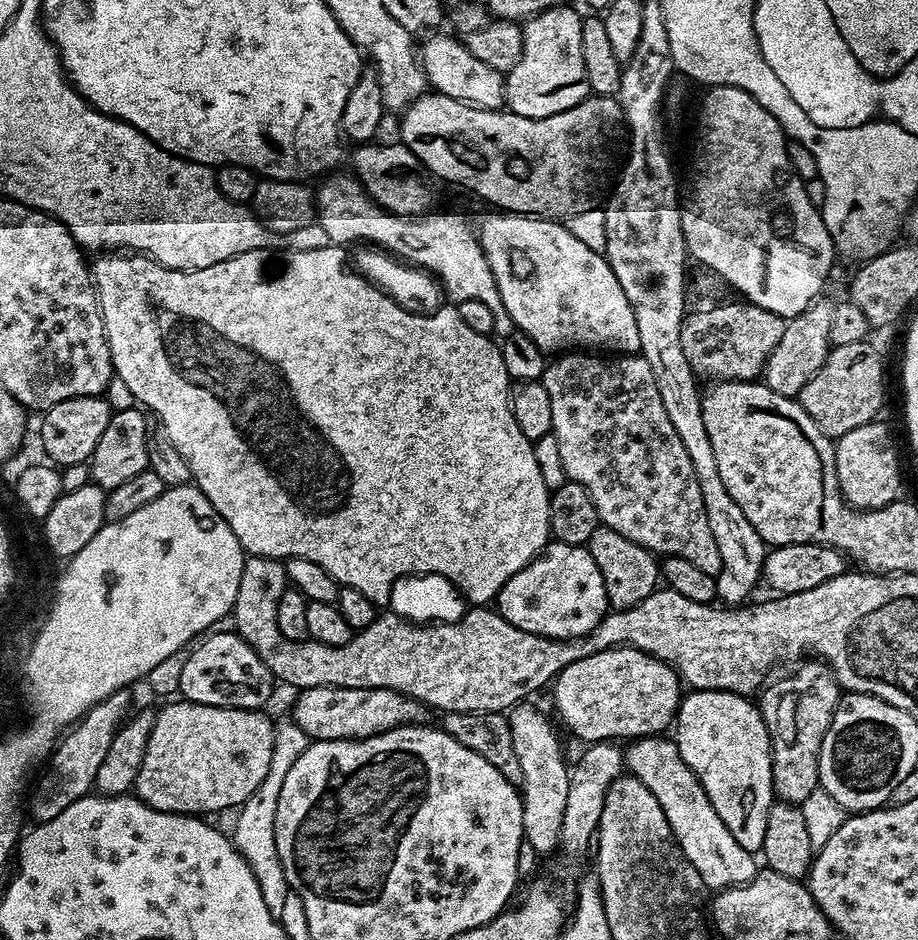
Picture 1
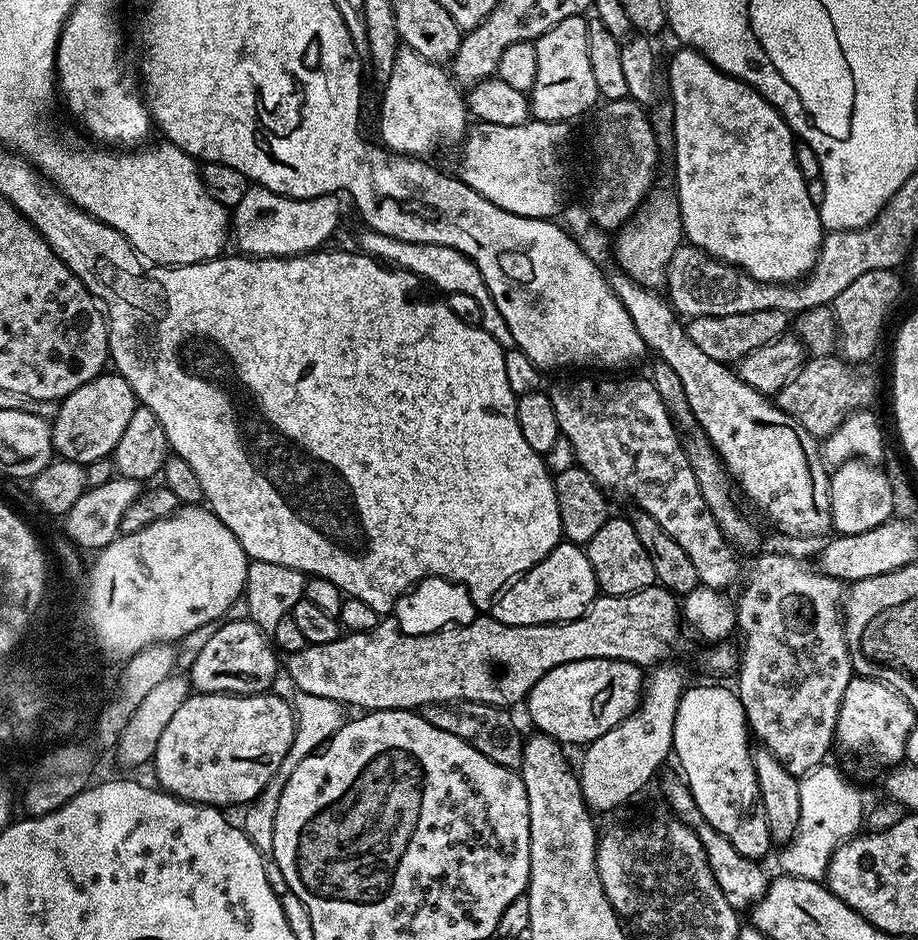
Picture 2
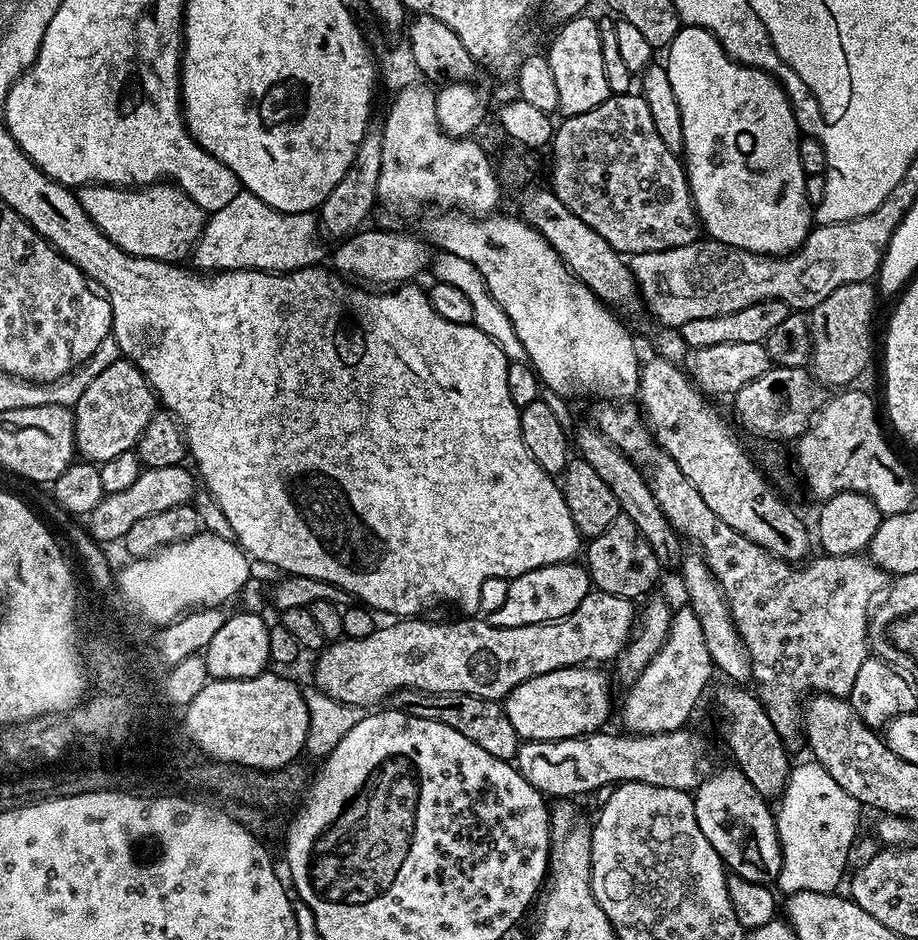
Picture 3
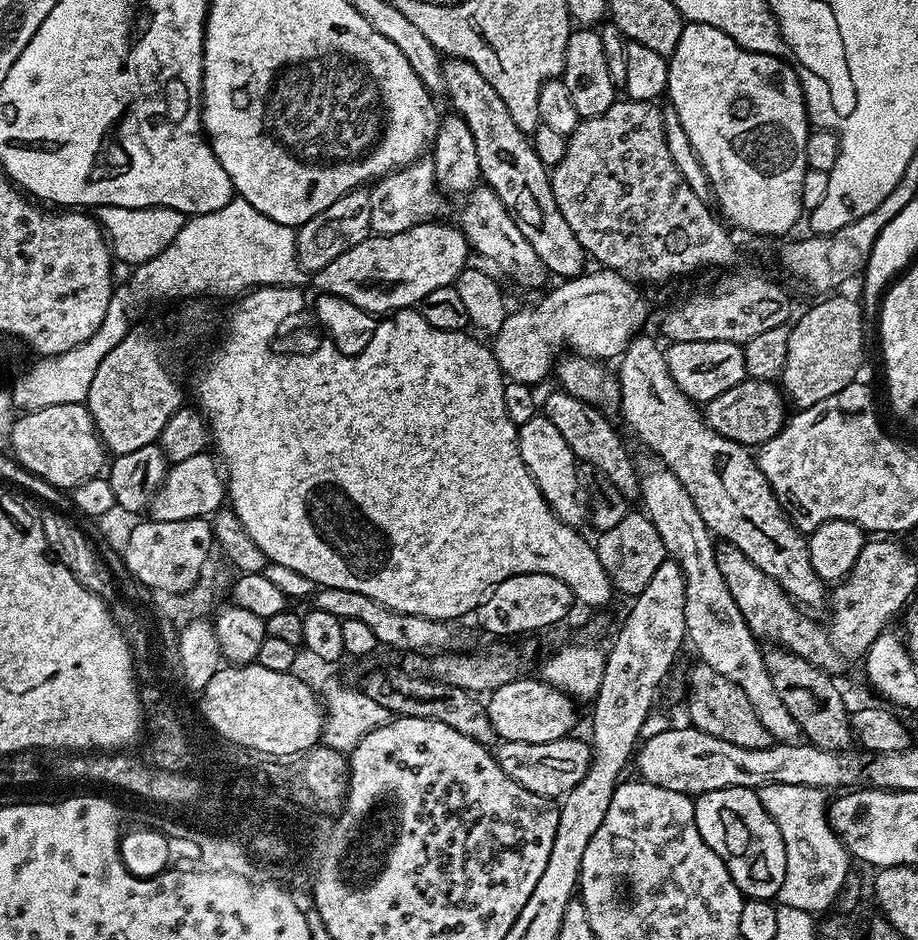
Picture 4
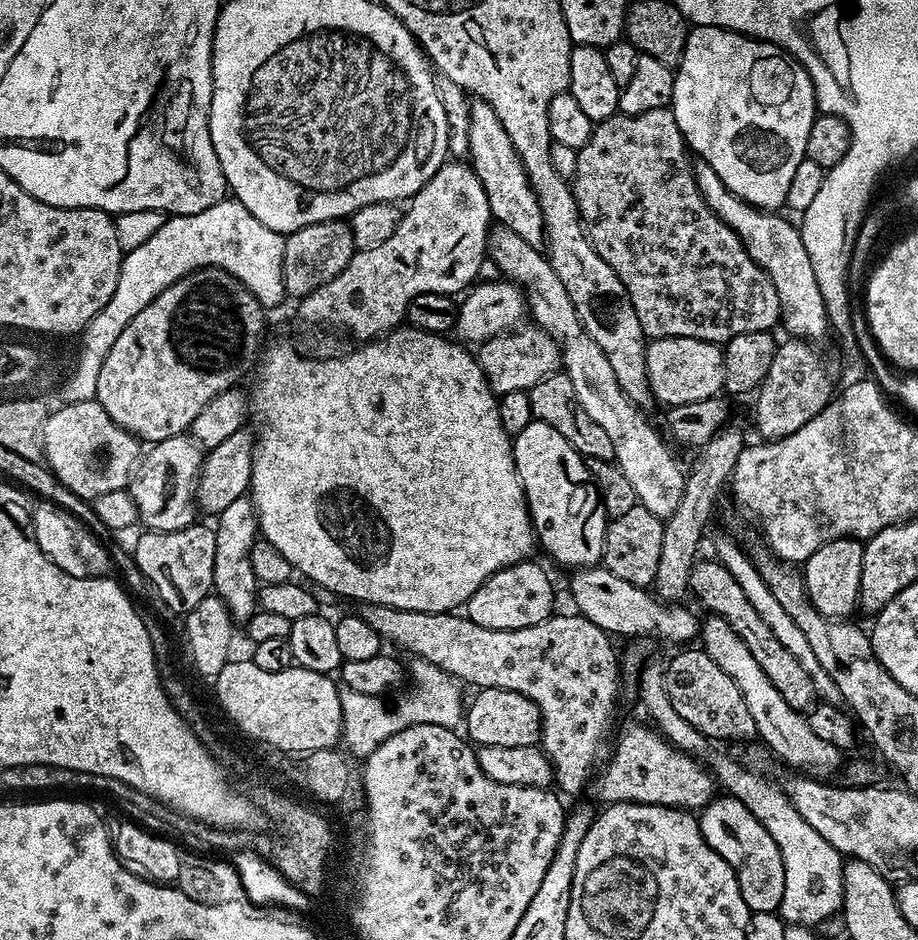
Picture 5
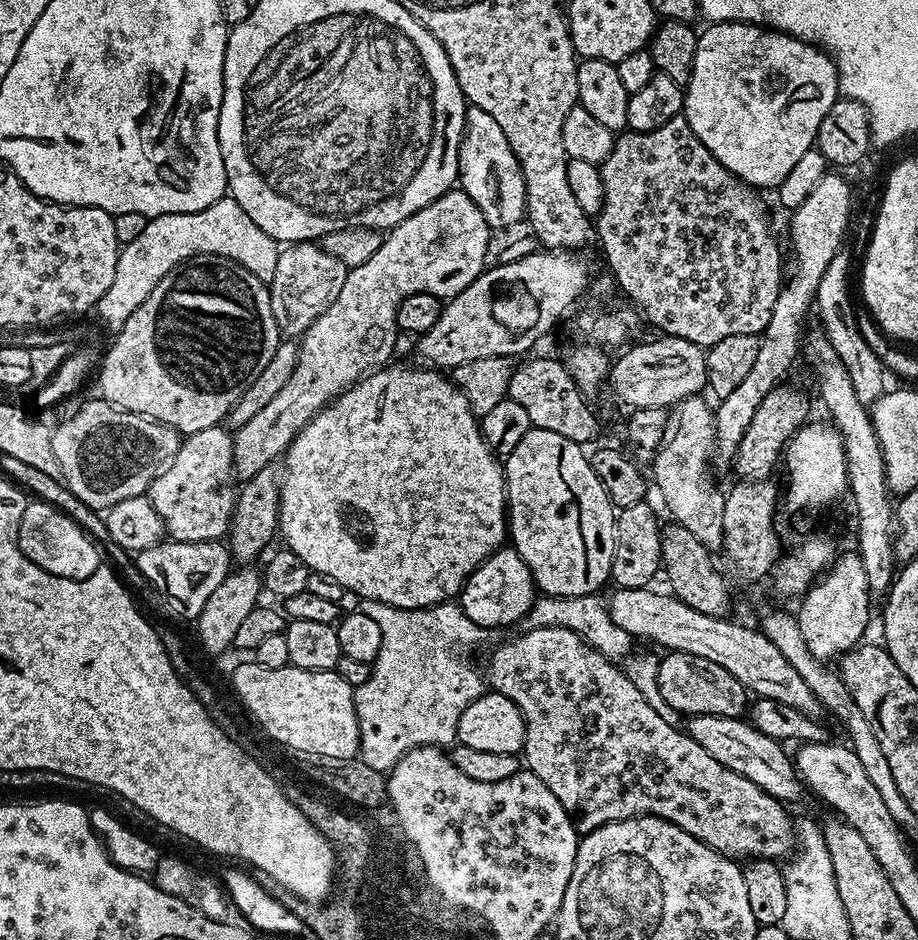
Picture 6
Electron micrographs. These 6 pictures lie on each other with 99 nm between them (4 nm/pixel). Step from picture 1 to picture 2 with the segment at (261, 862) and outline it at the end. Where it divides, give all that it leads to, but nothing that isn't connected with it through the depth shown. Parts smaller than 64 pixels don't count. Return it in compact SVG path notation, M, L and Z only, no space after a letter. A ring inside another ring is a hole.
M297 691L295 695L296 697L291 697L290 700L292 713L296 715L294 742L290 742L290 750L286 750L286 758L282 758L282 766L278 766L274 778L270 778L270 782L256 795L255 800L243 809L244 820L242 819L246 838L250 838L250 842L254 842L254 850L262 854L266 882L270 882L270 890L278 894L288 891L288 884L282 878L282 870L278 870L278 862L274 862L274 814L278 810L278 798L290 774L294 774L294 769L298 767L298 762L302 762L302 758L310 758L315 752L319 752L327 744L328 739L346 722L345 709L338 702L330 698L318 698L318 694L306 694L302 691Z

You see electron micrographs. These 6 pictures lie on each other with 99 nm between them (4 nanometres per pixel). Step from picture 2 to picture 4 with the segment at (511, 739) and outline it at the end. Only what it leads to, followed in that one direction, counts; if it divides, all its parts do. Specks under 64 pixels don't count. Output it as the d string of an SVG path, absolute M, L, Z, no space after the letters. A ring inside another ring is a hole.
M384 668L381 672L370 673L362 683L362 690L366 698L374 698L378 706L386 706L393 717L409 716L443 722L445 726L450 726L450 730L458 730L458 734L466 734L466 738L474 738L480 744L490 746L495 743L497 734L487 716L487 705L477 693L424 676L411 676L400 668Z

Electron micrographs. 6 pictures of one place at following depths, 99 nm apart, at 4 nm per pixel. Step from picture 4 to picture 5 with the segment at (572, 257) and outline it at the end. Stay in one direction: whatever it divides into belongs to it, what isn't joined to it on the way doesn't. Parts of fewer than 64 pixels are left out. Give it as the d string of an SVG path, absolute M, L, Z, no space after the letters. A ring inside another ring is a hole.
M473 99L470 103L470 138L468 139L470 166L478 174L486 190L488 205L492 211L492 220L497 225L514 230L518 238L530 246L540 248L545 243L544 219L538 206L538 198L528 181L526 170L514 150L514 142L502 130L498 114L490 110L485 100Z

